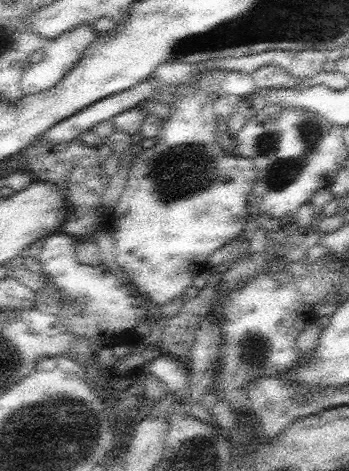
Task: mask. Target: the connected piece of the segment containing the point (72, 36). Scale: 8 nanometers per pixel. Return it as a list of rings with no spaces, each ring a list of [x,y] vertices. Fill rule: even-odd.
[[[80,24],[49,42],[43,59],[27,65],[20,82],[22,93],[31,96],[56,86],[76,66],[96,37],[98,32],[92,24]]]

